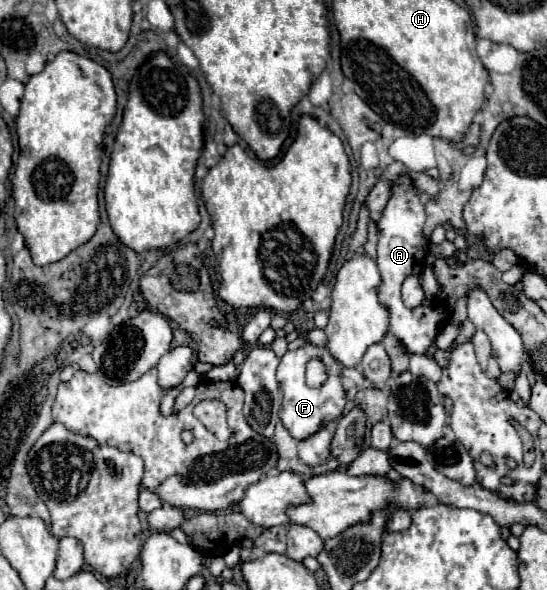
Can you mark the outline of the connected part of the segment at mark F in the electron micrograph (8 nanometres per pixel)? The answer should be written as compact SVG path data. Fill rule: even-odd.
M307 344L299 350L289 350L281 358L281 364L277 368L277 382L279 382L281 392L283 392L281 422L285 420L283 426L289 430L289 434L293 438L305 440L305 438L313 436L323 424L335 422L343 414L347 400L345 400L345 388L341 386L341 370L343 370L343 366L327 352L327 348L319 348L313 344ZM313 356L321 358L329 368L329 380L321 388L309 388L305 384L305 366Z

